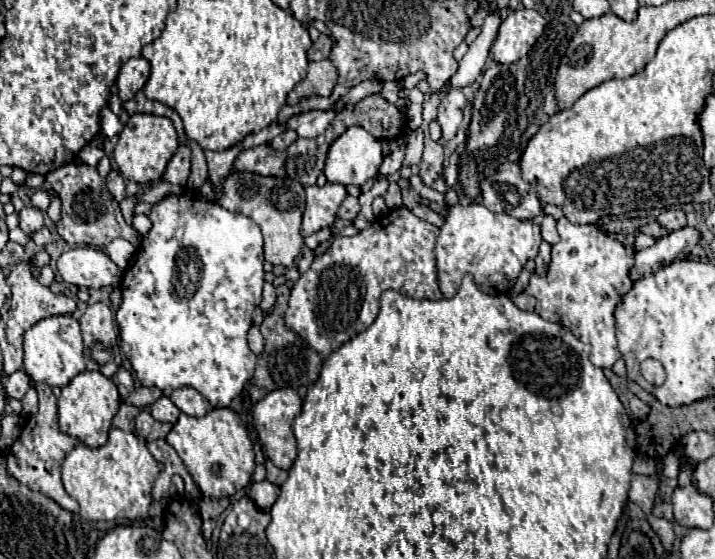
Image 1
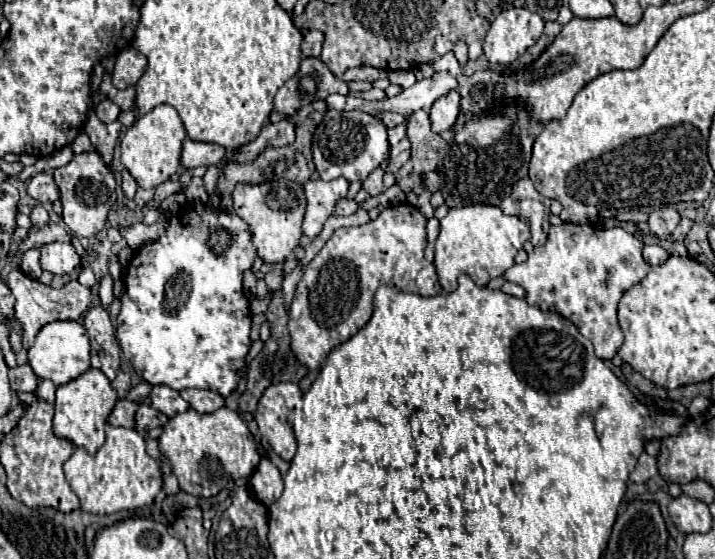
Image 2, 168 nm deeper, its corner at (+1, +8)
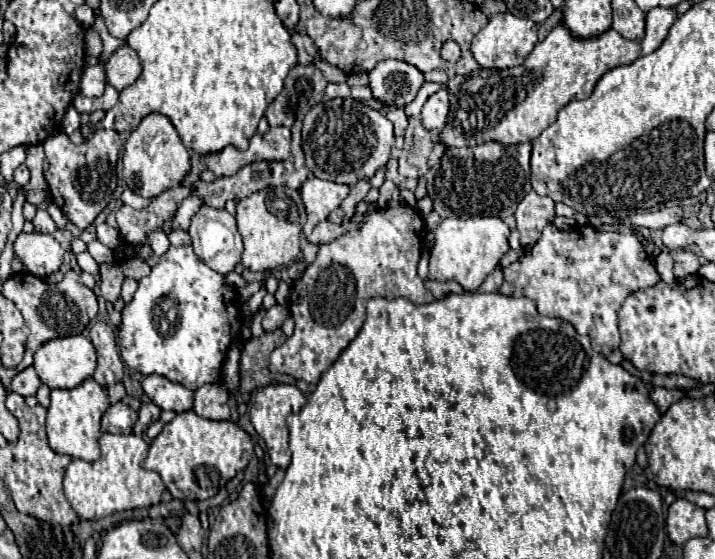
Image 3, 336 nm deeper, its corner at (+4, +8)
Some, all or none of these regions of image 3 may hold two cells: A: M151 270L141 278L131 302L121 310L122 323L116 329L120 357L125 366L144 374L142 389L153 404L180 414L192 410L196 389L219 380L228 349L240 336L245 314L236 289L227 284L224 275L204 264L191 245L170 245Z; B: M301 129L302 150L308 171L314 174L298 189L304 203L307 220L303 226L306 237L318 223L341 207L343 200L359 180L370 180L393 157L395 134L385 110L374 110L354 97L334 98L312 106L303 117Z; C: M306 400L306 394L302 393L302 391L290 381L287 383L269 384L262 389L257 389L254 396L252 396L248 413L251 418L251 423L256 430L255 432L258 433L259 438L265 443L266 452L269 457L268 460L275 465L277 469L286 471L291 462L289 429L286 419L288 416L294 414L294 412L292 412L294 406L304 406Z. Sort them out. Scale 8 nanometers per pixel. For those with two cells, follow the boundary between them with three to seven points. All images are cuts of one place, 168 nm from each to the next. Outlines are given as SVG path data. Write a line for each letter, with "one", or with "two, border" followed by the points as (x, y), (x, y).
A: two, border (144, 377), (157, 372), (195, 390)
B: two, border (314, 177), (345, 183), (350, 187)
C: one

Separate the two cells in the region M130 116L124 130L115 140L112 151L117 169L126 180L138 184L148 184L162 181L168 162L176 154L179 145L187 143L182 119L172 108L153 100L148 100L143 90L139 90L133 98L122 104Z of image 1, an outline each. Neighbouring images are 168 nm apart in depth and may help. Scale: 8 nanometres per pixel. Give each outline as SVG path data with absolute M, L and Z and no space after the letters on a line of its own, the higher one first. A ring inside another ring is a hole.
M139 90L133 98L124 102L122 108L129 116L133 116L135 113L143 113L170 118L179 136L179 145L187 143L187 136L185 136L182 119L180 119L179 114L175 110L172 110L172 108L168 108L168 106L162 104L162 102L148 100L143 90Z
M135 113L130 116L123 129L115 140L116 145L112 151L113 159L122 177L130 182L148 185L162 181L168 162L179 148L179 136L172 120L166 116Z

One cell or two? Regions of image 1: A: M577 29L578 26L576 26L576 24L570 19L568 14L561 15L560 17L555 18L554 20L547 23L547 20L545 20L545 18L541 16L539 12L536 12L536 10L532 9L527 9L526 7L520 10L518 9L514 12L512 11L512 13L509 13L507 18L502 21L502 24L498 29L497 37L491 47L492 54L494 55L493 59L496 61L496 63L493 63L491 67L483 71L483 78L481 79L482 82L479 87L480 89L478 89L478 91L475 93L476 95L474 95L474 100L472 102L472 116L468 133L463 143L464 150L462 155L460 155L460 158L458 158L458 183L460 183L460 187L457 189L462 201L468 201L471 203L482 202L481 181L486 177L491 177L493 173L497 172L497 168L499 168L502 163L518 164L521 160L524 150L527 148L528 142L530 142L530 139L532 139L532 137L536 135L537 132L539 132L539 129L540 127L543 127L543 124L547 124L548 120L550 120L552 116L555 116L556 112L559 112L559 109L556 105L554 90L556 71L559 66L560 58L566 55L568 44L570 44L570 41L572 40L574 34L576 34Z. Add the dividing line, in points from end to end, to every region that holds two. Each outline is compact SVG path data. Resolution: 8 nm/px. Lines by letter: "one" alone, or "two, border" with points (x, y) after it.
A: two, border (547, 23), (542, 33), (524, 56), (514, 63), (496, 63)

